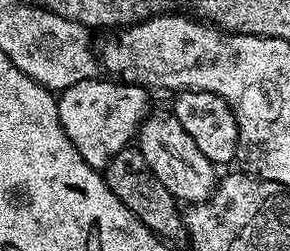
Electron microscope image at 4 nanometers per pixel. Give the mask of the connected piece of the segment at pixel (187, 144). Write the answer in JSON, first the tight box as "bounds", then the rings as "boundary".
{"bounds":[137,110,217,206],"boundary":[[[155,110],[146,116],[139,127],[137,149],[142,152],[151,173],[180,203],[197,206],[214,194],[217,188],[216,165],[198,151],[197,144],[173,112]]]}

